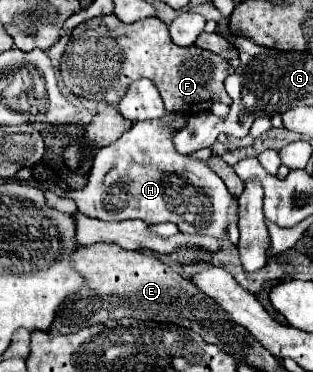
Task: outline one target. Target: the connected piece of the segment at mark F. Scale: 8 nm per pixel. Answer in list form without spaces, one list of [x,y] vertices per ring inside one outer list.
[[[97,16],[79,24],[65,48],[61,76],[67,88],[81,98],[119,104],[131,82],[149,78],[161,92],[165,110],[177,110],[187,116],[209,112],[215,102],[231,104],[223,80],[233,72],[227,60],[197,46],[179,48],[173,44],[167,26],[159,18],[145,18],[125,24],[119,18]]]

